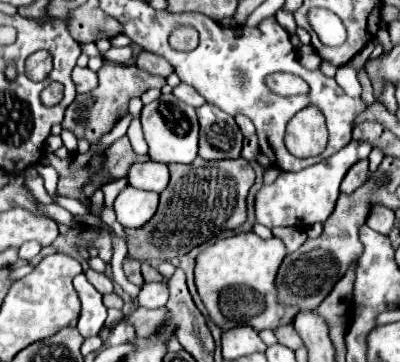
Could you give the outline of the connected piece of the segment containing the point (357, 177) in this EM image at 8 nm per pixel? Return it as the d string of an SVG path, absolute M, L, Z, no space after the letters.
M368 159L358 161L356 165L352 165L352 169L346 173L346 177L344 177L342 185L340 185L340 191L342 193L356 191L366 181L366 173L368 173Z

